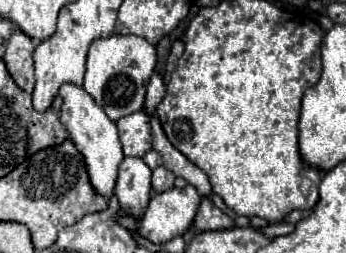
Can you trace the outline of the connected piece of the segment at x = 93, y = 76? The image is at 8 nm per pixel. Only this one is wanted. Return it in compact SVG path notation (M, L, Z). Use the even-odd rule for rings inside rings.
M109 36L91 44L87 54L87 72L83 88L105 110L105 114L117 122L123 116L143 110L145 90L155 70L155 48L141 36Z

